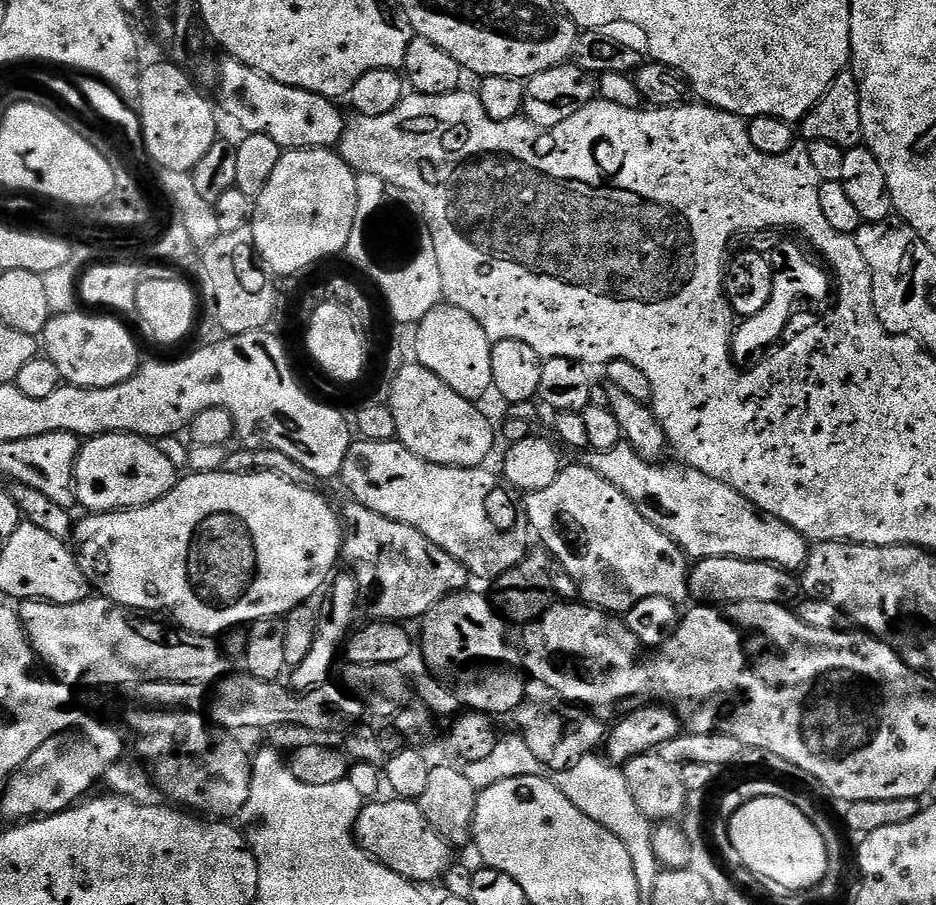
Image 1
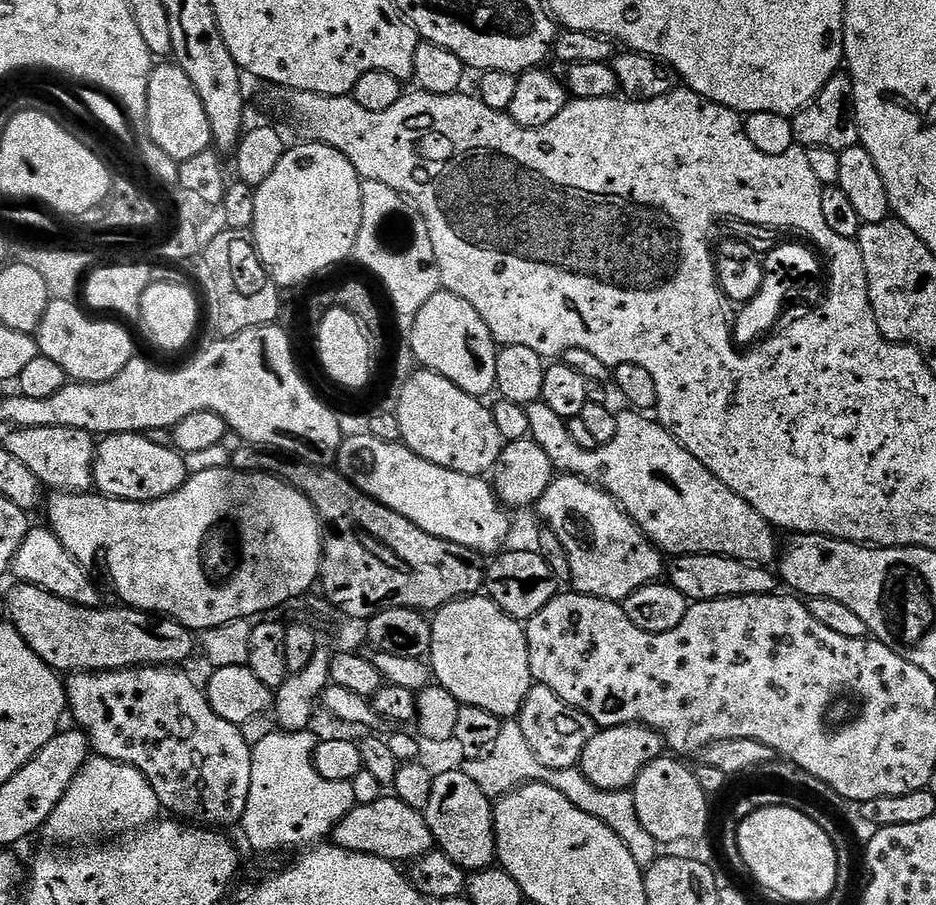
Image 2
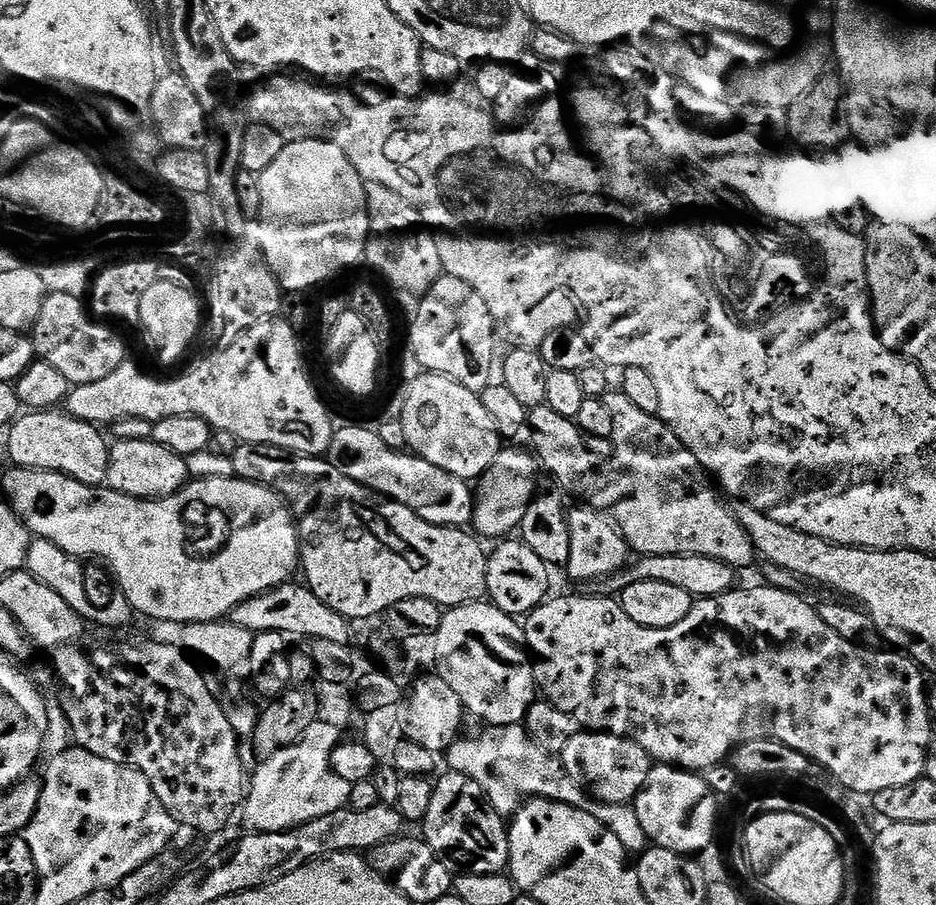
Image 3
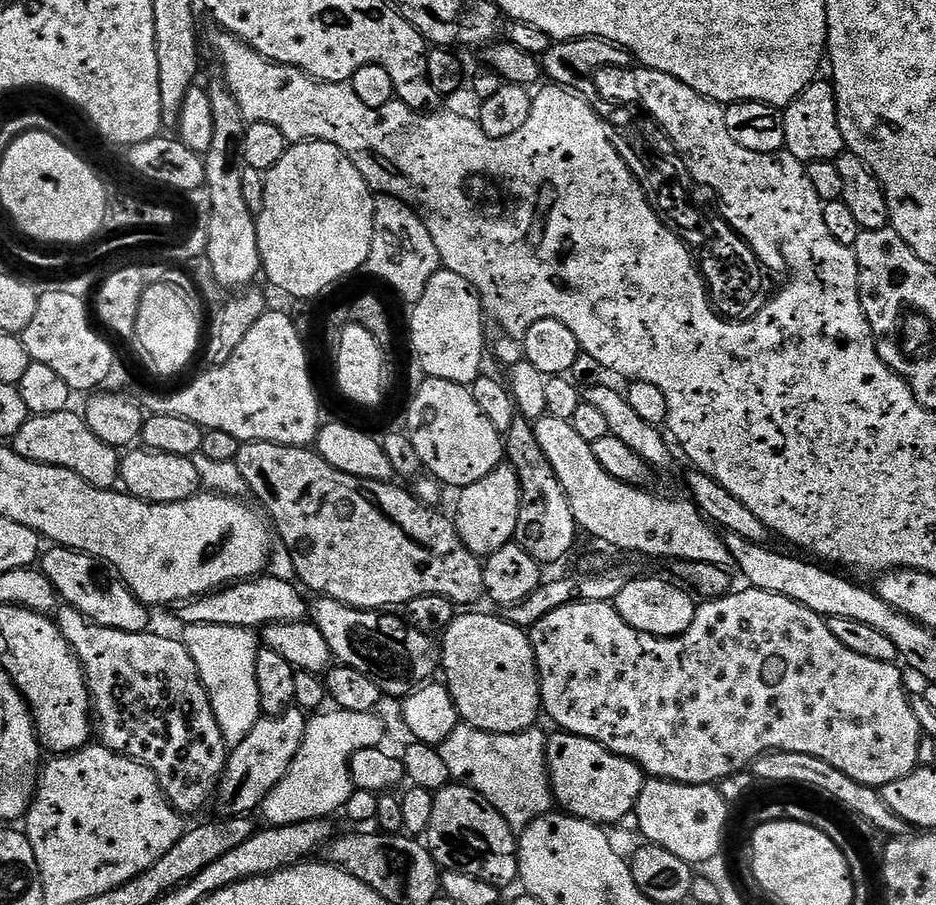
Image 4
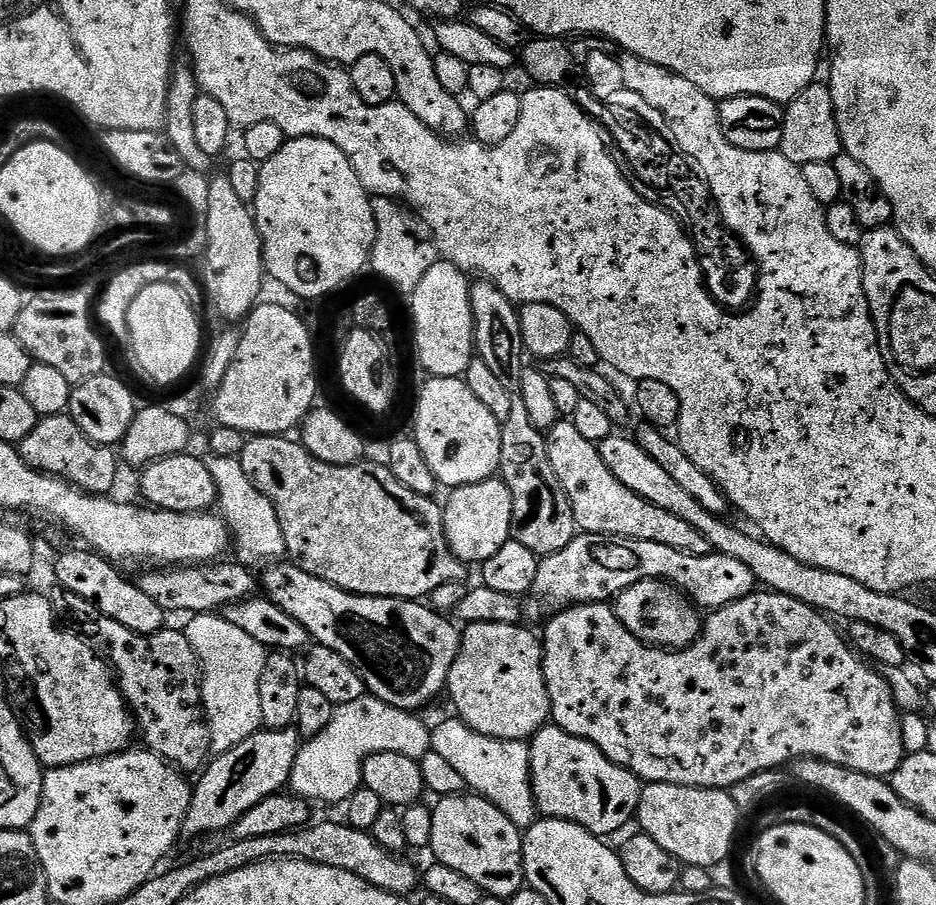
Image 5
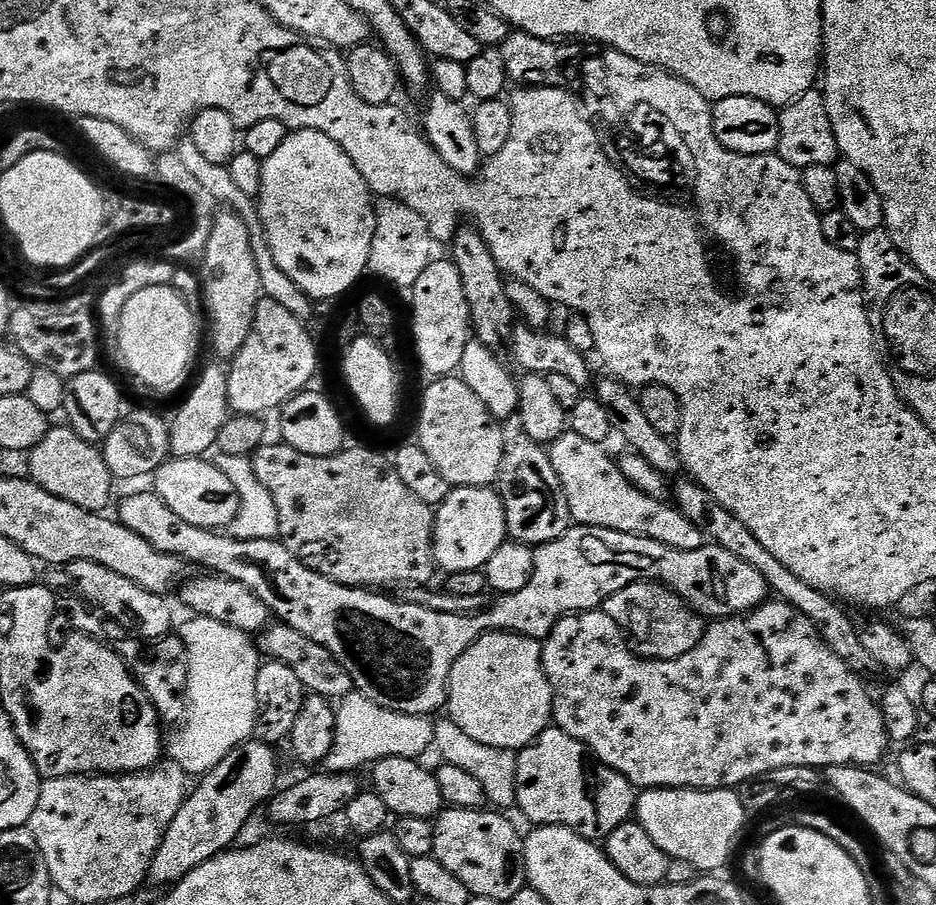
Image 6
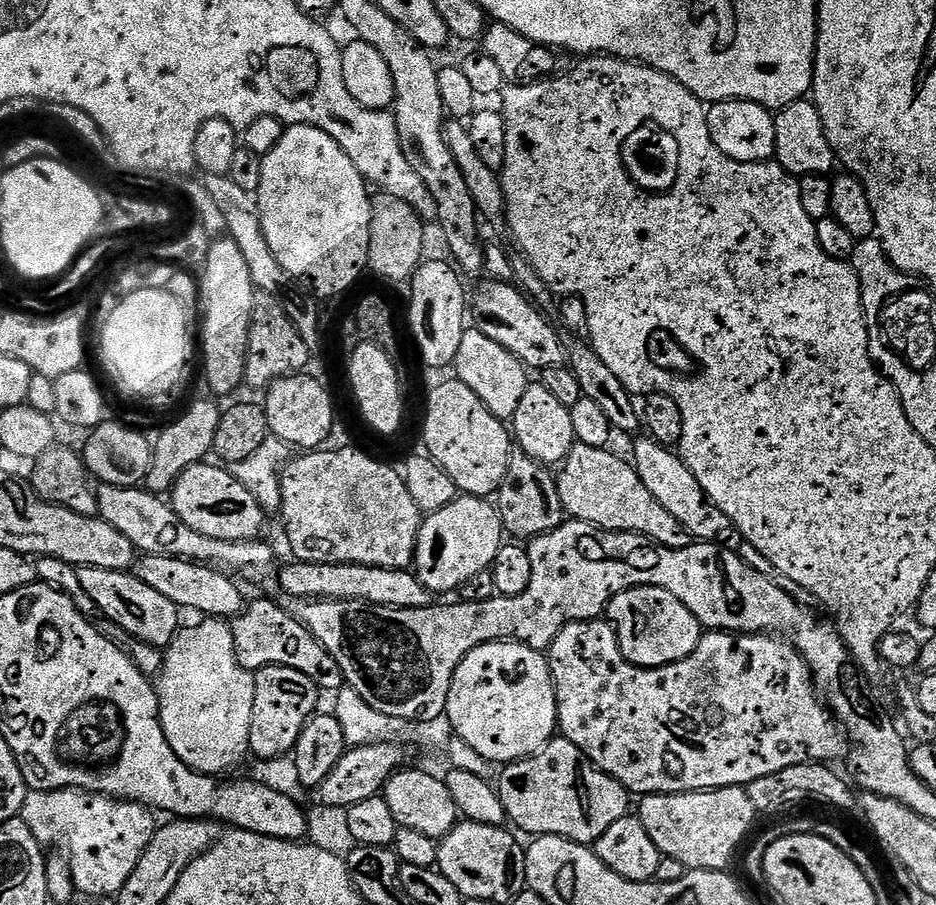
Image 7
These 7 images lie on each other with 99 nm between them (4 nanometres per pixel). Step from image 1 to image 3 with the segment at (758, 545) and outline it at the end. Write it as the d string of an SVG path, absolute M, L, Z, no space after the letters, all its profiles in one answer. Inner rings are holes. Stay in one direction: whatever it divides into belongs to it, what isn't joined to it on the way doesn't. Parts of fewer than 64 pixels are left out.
M609 390L602 399L614 422L612 455L607 458L597 458L590 454L590 450L586 450L584 436L575 420L562 418L562 414L550 410L550 406L545 403L528 409L526 432L529 437L532 435L530 448L543 471L545 468L550 472L569 497L577 496L580 499L577 501L607 514L637 557L686 554L698 558L714 558L737 570L757 563L754 542L750 542L746 530L738 522L738 518L734 518L731 507L720 501L721 493L714 487L698 458L690 454L690 450L669 430L668 425L659 416L651 416L638 410L638 406L633 406L630 398L626 398L622 391Z

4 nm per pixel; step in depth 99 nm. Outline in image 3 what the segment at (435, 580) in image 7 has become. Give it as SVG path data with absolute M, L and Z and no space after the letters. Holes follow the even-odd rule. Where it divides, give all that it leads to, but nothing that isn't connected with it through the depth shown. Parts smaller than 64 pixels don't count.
M520 446L501 447L500 452L494 458L494 462L490 462L490 466L485 470L474 488L471 527L485 541L496 542L501 538L511 537L519 529L532 497L538 492L538 487L536 488L538 461L531 451L525 450L523 452L522 449L516 447Z

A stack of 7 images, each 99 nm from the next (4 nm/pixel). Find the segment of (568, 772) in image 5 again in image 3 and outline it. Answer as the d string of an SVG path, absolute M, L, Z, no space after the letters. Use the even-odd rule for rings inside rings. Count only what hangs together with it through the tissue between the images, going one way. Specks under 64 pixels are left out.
M580 730L570 738L563 750L562 759L564 769L574 779L583 782L587 791L604 804L632 804L636 795L645 788L646 778L654 766L652 757L646 754L646 750L642 750L642 746L638 746L638 742L615 736L609 732L593 732L591 730Z

